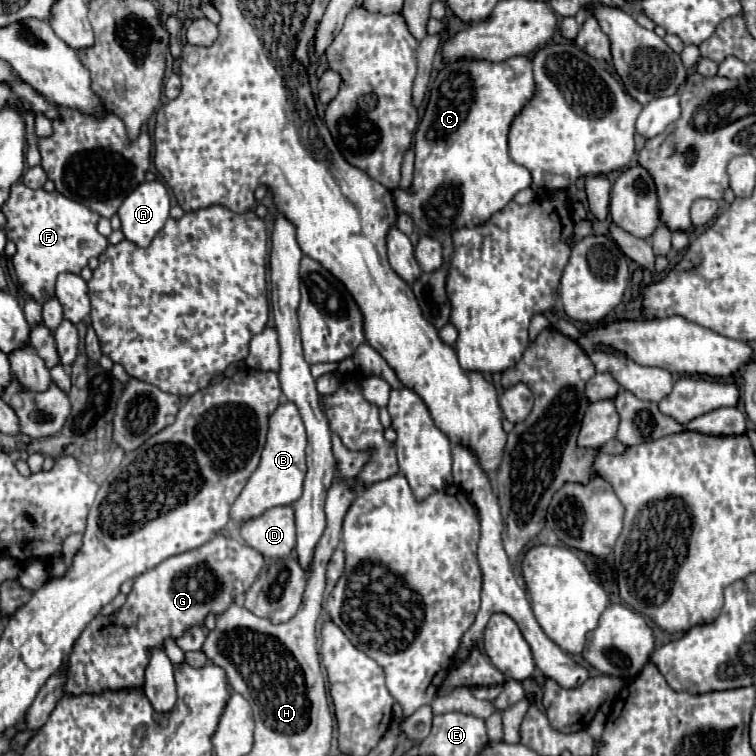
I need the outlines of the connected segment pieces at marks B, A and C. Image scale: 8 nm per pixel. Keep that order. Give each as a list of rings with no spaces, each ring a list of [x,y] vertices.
[[[295,403],[279,405],[269,419],[269,433],[267,433],[265,449],[261,453],[261,463],[231,507],[231,519],[235,523],[241,525],[245,521],[261,517],[265,509],[271,509],[275,505],[293,505],[301,497],[303,479],[307,473],[305,443],[307,443],[305,429]]]
[[[161,181],[141,183],[117,211],[125,239],[147,247],[169,217],[169,193]]]
[[[527,57],[501,63],[459,59],[445,65],[431,85],[425,115],[415,131],[413,183],[409,189],[391,191],[397,213],[409,215],[419,231],[443,241],[461,227],[483,225],[521,189],[531,187],[531,173],[509,159],[507,133],[533,91]]]

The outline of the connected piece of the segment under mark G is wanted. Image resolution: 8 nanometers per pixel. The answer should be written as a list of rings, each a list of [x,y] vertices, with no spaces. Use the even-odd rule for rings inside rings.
[[[217,535],[199,549],[167,557],[155,569],[135,579],[127,603],[113,617],[95,617],[77,639],[67,661],[67,693],[99,693],[103,689],[141,687],[147,649],[163,647],[167,637],[181,637],[191,625],[203,625],[207,613],[223,613],[237,595],[245,593],[265,567],[255,549]]]

